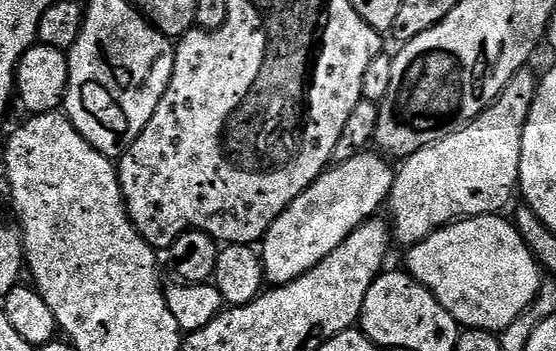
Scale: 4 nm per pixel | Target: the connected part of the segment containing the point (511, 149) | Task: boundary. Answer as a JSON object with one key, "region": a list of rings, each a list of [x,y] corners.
{"region":[[[525,68],[506,84],[506,88],[470,124],[454,131],[446,140],[426,144],[418,152],[399,163],[396,179],[388,193],[386,210],[392,213],[390,229],[393,239],[404,248],[417,246],[422,240],[462,218],[477,218],[483,214],[500,214],[508,206],[514,191],[520,185],[520,161],[522,160],[522,132],[530,116],[530,108],[536,99],[537,75]]]}

